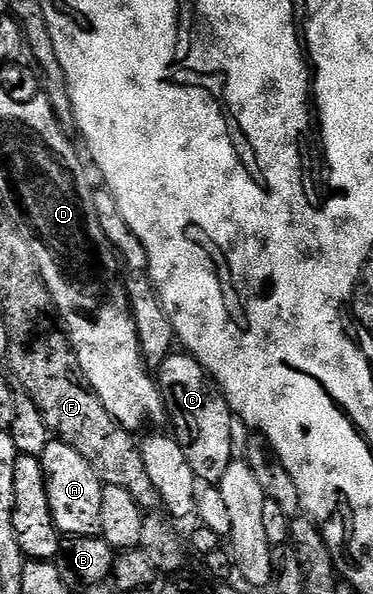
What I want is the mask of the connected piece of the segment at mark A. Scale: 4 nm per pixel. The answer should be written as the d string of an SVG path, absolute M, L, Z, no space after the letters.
M54 438L41 456L42 469L48 490L48 506L52 510L52 522L63 537L96 536L102 531L100 526L100 502L102 501L102 480L98 470L80 454L72 450L64 441Z

